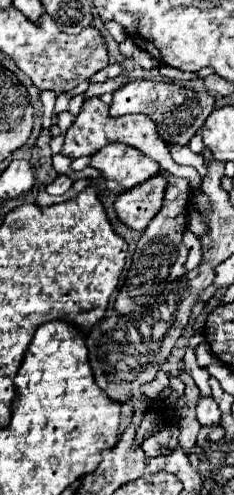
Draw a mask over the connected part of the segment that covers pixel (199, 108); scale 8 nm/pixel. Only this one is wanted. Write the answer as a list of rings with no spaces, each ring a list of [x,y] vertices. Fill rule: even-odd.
[[[147,79],[131,81],[113,93],[109,115],[111,117],[127,113],[149,115],[149,119],[153,119],[153,123],[157,125],[157,133],[165,145],[189,145],[191,137],[203,127],[205,119],[215,109],[215,97],[211,95],[211,103],[185,103],[187,99],[189,93],[171,81],[147,81]]]

